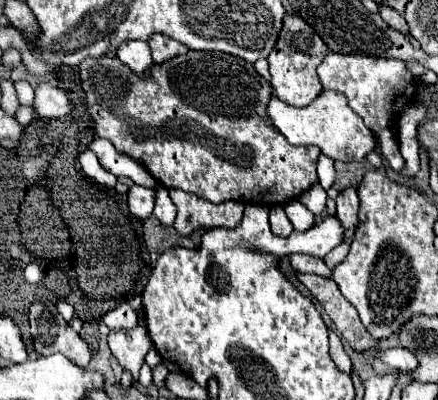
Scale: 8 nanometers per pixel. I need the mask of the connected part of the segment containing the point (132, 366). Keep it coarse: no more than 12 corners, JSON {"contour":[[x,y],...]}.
{"contour":[[146,328],[110,332],[108,344],[120,366],[138,380],[152,346]]}

